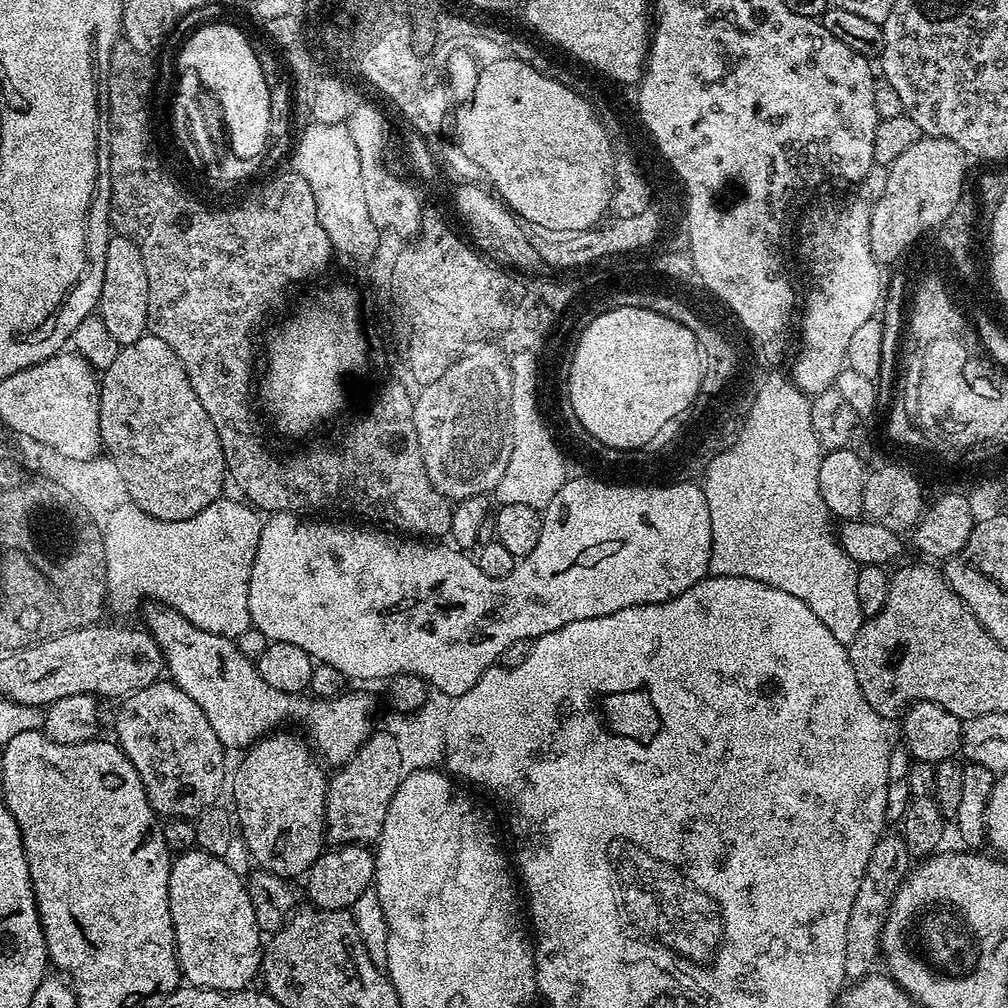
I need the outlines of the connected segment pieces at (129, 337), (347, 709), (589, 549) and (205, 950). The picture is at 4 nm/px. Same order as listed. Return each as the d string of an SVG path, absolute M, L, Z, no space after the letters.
M116 234L112 237L106 254L105 281L102 284L98 315L104 320L118 343L123 345L138 342L150 328L152 308L151 282L140 247L129 236Z
M159 607L149 614L146 630L164 651L171 683L198 702L225 749L247 749L273 730L287 725L284 724L287 720L296 719L305 728L303 731L315 755L325 765L339 766L345 764L372 735L372 711L376 704L370 693L344 690L328 700L300 700L304 698L298 698L297 693L274 690L274 686L262 678L255 663L238 650L235 639L194 626L175 608Z
M577 482L574 486L558 490L558 494L554 494L554 498L548 503L548 507L543 509L542 519L540 521L540 533L538 534L538 546L534 546L534 550L530 550L530 554L523 557L517 563L516 569L510 574L506 574L506 578L494 578L490 580L486 574L482 574L482 570L478 570L475 559L471 555L465 554L463 551L452 548L440 548L444 546L429 546L424 542L409 542L403 538L391 536L390 538L367 537L358 531L346 530L342 527L315 527L315 525L301 525L299 522L290 522L287 517L279 517L268 526L267 530L261 530L258 542L258 550L254 558L254 566L250 574L250 582L248 583L248 613L252 619L251 627L262 630L262 634L266 634L266 638L270 642L281 640L282 642L290 642L294 646L302 646L302 650L309 652L319 663L334 666L334 670L338 670L345 676L356 680L384 680L395 678L401 674L411 674L420 676L433 689L436 688L440 692L445 692L448 698L455 698L466 694L466 690L470 690L470 686L474 686L474 682L478 682L480 673L487 672L499 661L502 650L506 650L506 646L510 646L510 642L518 642L519 640L535 641L538 636L545 636L554 630L558 630L562 626L566 626L570 622L582 622L586 618L602 618L606 614L614 614L623 608L630 606L638 606L639 604L661 604L670 598L674 598L678 594L682 594L690 586L694 586L697 582L709 575L708 563L710 562L710 550L712 549L712 523L710 522L710 506L706 506L706 494L703 487L696 482L675 482L661 483L659 486L649 486L647 483L636 483L633 488L603 488L602 486L586 486L583 482Z
M193 850L173 859L168 893L168 909L176 935L176 959L180 962L183 979L194 988L209 988L215 992L245 991L262 968L262 931L256 924L255 906L251 904L242 877L234 874L221 857Z

